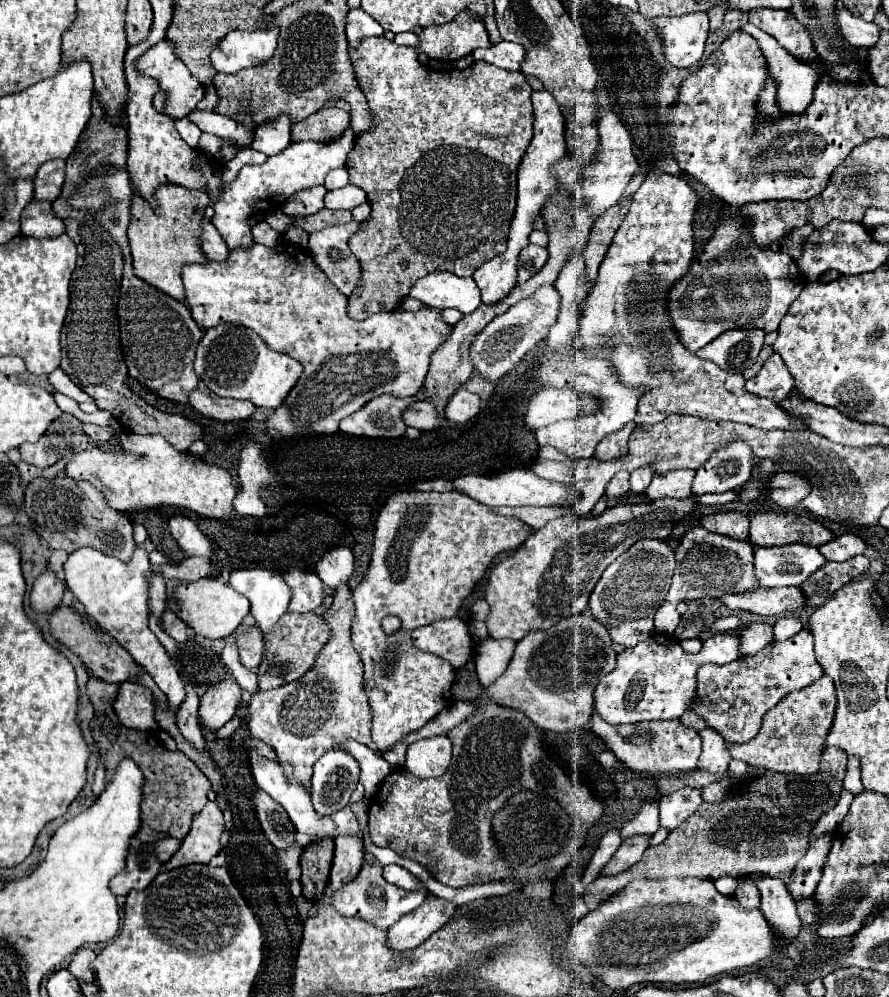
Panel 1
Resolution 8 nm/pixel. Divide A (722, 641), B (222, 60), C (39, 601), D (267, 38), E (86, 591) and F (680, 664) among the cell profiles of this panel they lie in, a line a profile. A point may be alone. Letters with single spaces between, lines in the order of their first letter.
A F
B D
C
E

